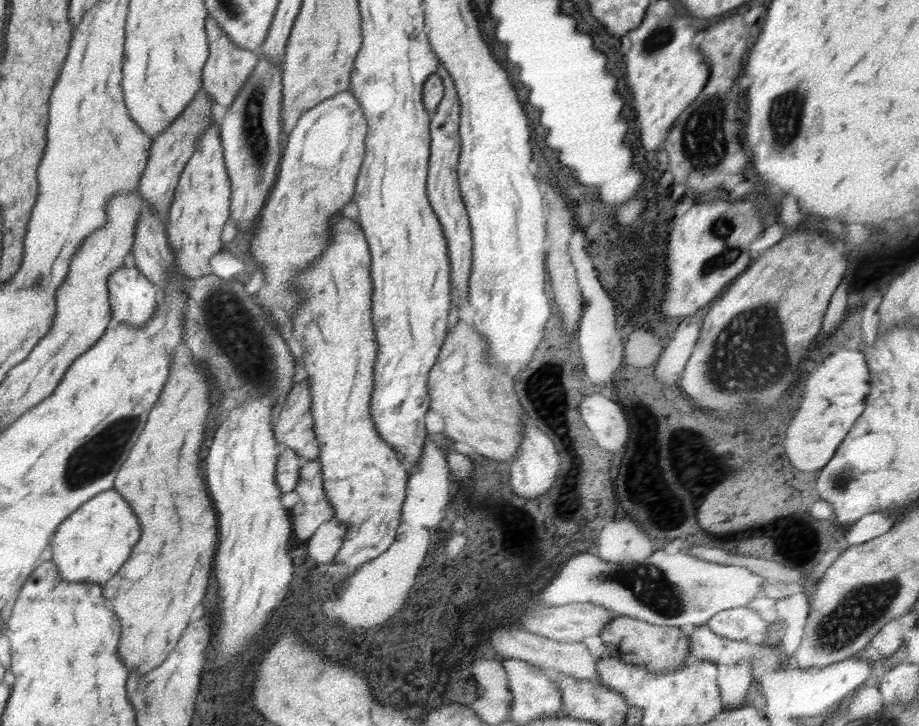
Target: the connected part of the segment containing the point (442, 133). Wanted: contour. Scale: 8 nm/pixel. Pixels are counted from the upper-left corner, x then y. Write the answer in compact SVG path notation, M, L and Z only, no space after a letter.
M438 60L437 74L440 76L445 91L438 104L434 116L431 116L430 134L431 147L428 165L428 174L426 181L426 192L428 192L428 200L434 214L438 216L442 230L444 230L444 238L448 244L448 256L450 258L450 276L452 306L454 310L459 310L466 305L468 298L469 276L472 268L472 228L470 228L470 220L468 220L468 212L466 204L462 200L460 194L460 184L458 180L458 155L460 155L460 100L458 100L458 92L452 81L452 76Z

